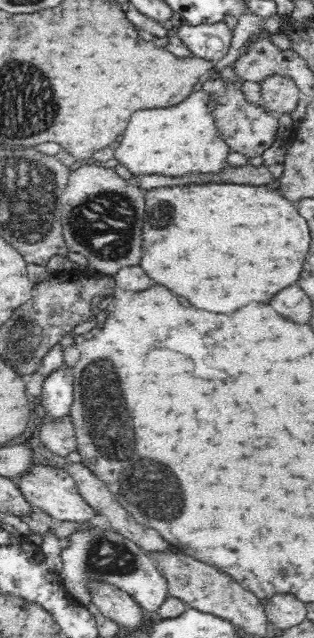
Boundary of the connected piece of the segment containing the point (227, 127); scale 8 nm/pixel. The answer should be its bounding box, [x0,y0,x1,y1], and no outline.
[203,75,282,158]

